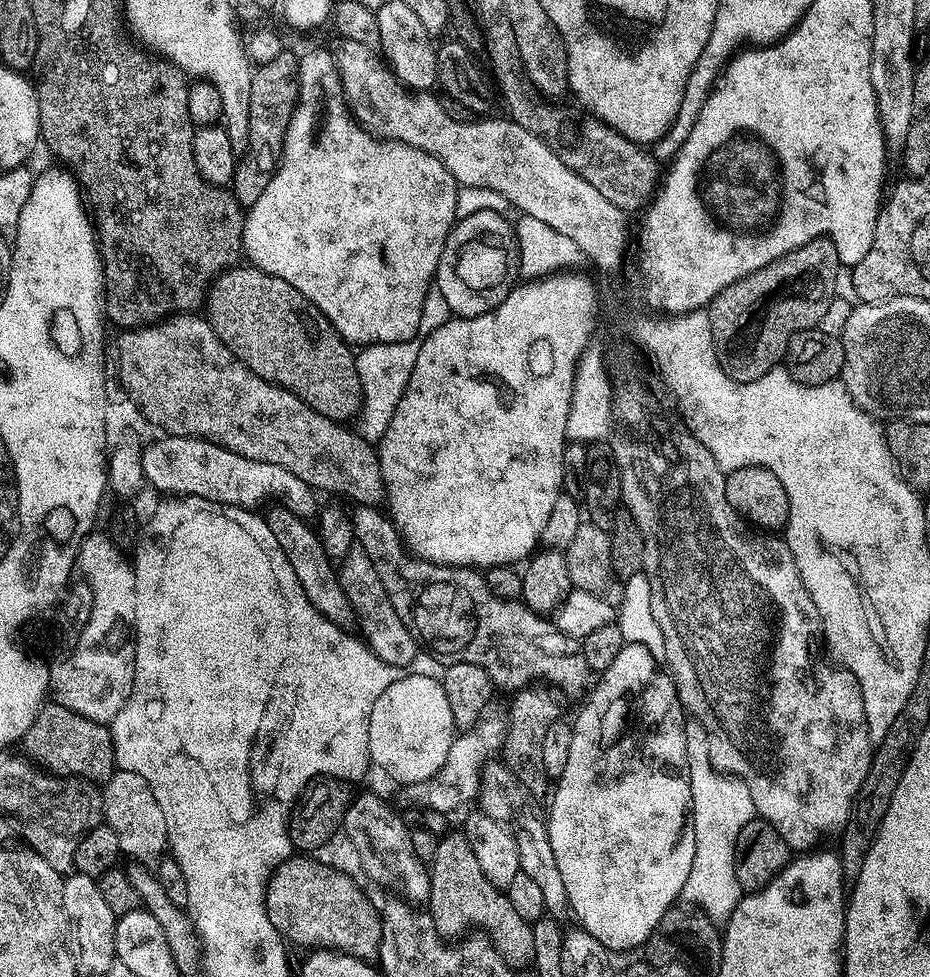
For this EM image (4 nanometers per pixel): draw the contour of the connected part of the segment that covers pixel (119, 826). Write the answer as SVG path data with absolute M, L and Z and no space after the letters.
M117 772L103 785L104 820L115 832L120 834L120 851L129 861L142 864L152 870L166 855L168 848L168 827L166 814L162 814L162 806L158 806L158 798L154 798L154 790L133 772Z

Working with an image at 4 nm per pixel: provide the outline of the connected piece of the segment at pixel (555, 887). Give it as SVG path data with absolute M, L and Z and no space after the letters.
M489 763L485 769L482 782L482 799L479 801L479 811L490 814L498 822L507 824L516 835L518 842L518 858L520 870L542 890L544 911L551 919L561 922L567 921L570 916L568 899L566 898L566 885L562 883L562 874L558 871L558 861L554 859L554 850L550 846L548 821L545 809L540 809L537 793L531 792L507 763Z

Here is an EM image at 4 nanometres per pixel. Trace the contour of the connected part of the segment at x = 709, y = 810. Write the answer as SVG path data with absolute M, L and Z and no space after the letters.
M689 719L685 723L684 733L686 734L686 758L690 766L690 794L692 795L692 821L696 849L694 850L694 866L690 866L690 878L686 878L682 896L689 905L699 908L705 915L727 916L736 909L742 895L738 878L734 874L734 846L738 842L738 834L742 831L742 826L746 826L746 822L750 822L756 816L754 798L750 798L746 790L746 782L712 767L708 757L708 735L697 720Z

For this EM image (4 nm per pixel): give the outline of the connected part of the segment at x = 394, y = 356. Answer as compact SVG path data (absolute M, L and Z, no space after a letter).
M407 340L401 344L373 344L356 352L358 378L364 391L364 406L358 422L358 431L365 440L378 442L390 426L390 418L402 402L410 374L414 374L414 362L418 362L420 340Z

